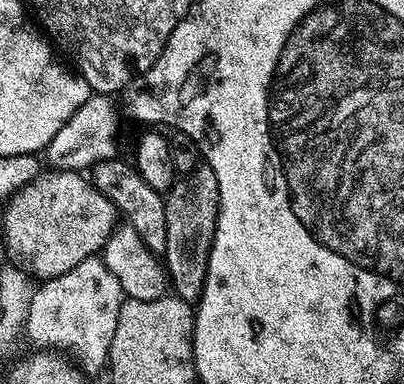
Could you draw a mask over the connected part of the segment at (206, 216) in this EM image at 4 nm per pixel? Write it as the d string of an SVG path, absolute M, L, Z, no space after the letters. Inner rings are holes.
M201 162L192 172L176 179L173 187L166 192L163 205L167 237L161 260L165 265L170 291L185 301L198 301L203 292L207 258L219 213L217 174L213 174L208 164Z

